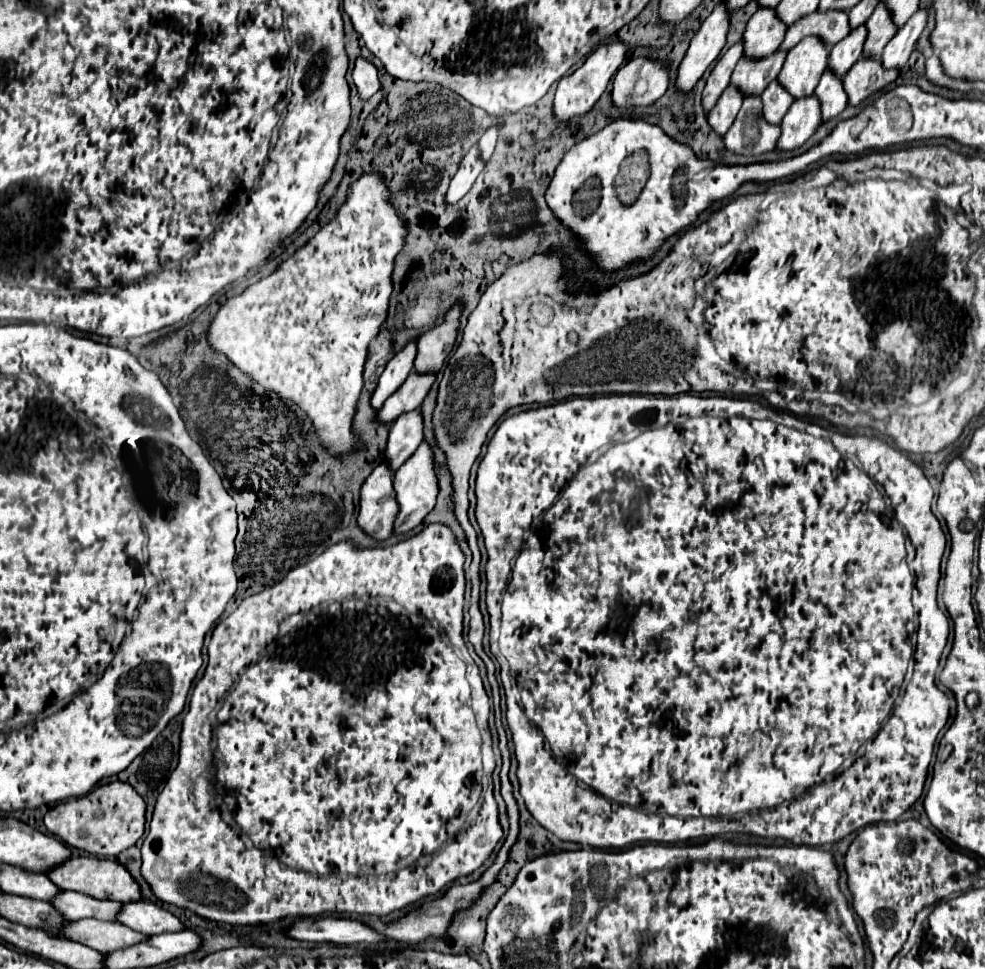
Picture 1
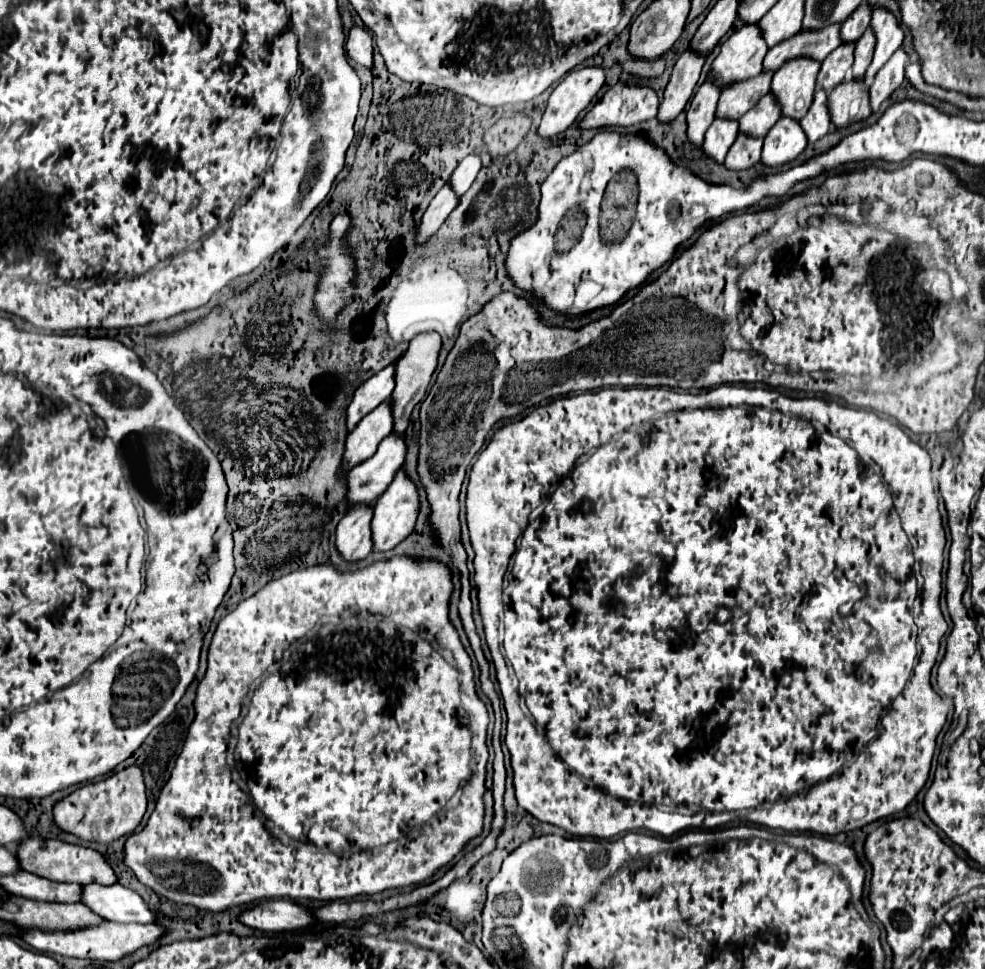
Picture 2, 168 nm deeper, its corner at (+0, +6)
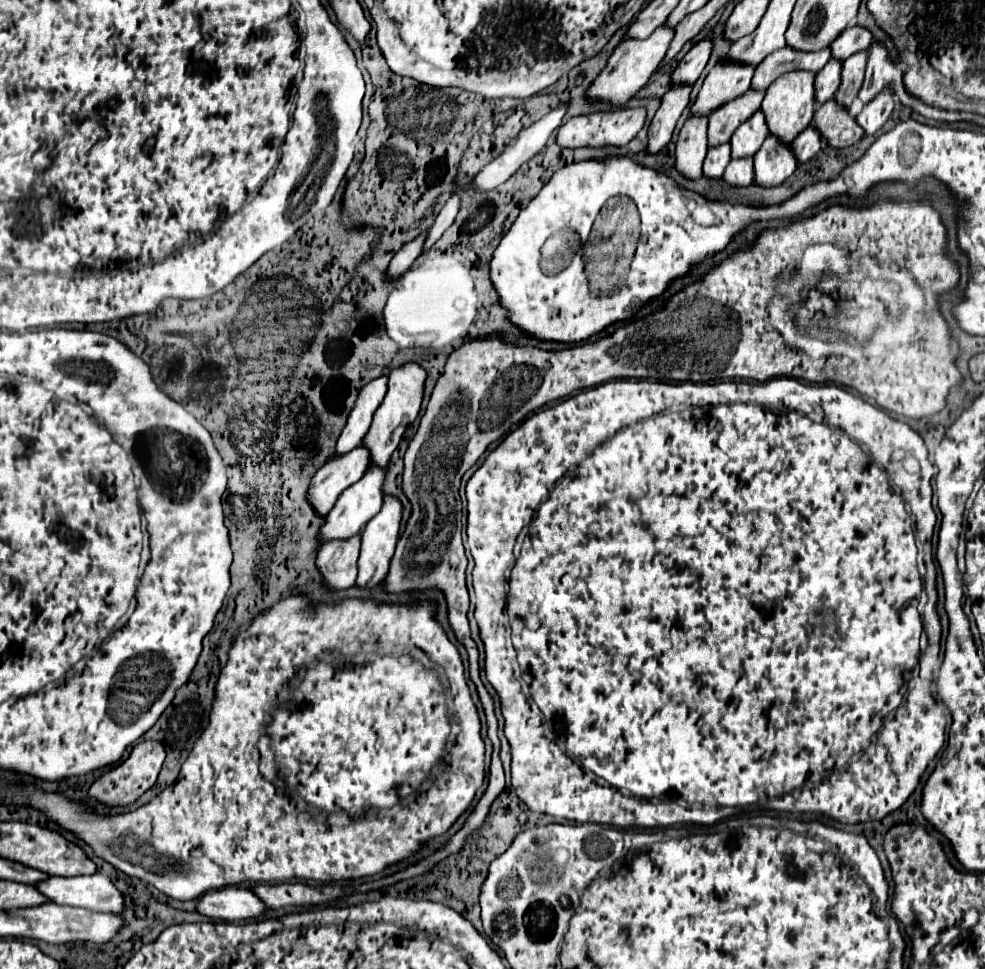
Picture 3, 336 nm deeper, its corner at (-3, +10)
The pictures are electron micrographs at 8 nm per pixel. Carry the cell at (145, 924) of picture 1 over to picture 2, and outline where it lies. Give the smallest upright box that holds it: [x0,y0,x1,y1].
[82,884,156,922]

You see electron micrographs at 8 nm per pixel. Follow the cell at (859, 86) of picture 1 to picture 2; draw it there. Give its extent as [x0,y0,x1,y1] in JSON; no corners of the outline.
[828,80,872,128]

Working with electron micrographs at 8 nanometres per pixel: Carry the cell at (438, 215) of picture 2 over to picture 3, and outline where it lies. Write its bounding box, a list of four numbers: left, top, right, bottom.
[385,234,427,280]

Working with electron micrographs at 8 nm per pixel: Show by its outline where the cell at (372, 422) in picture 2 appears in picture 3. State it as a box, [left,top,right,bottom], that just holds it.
[307,446,369,518]

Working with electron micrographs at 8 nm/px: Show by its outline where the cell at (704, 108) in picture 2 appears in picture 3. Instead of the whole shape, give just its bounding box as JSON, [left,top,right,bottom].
[675,118,707,178]

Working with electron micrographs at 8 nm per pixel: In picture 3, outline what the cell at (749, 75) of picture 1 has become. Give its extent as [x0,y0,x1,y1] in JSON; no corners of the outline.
[709,92,763,146]

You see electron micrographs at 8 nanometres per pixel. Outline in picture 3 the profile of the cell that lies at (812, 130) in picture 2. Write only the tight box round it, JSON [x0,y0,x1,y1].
[793,126,821,164]

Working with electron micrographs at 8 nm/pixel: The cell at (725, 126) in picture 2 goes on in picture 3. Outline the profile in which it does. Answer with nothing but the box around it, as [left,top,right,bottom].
[703,144,731,180]

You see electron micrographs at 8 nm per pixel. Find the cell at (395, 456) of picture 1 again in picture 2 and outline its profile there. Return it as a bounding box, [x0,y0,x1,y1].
[348,436,406,504]

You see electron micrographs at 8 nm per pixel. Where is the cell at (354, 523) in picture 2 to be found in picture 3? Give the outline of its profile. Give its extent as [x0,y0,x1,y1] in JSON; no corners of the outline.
[317,536,359,590]

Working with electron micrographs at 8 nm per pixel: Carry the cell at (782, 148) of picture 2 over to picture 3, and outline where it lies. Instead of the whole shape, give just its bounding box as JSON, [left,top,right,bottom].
[753,136,797,188]

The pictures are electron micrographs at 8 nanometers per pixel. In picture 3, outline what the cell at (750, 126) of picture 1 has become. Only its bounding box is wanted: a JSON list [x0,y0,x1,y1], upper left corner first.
[723,158,753,188]

